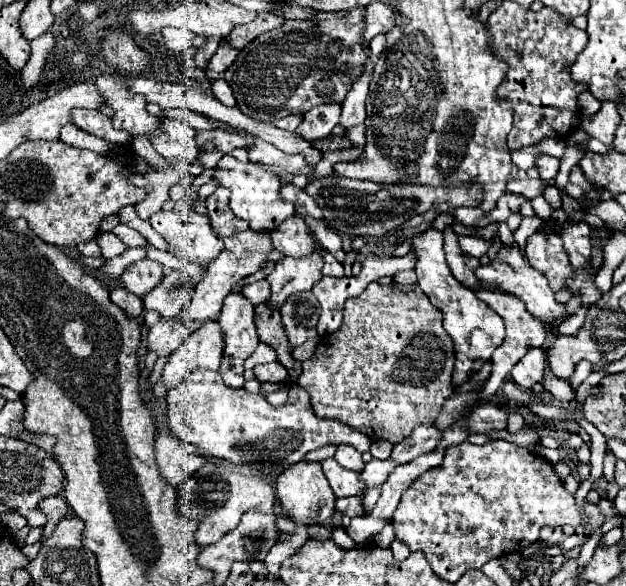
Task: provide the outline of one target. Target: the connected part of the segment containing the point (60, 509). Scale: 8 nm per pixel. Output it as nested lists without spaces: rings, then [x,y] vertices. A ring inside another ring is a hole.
[[[48,497],[48,499],[44,499],[44,501],[40,503],[40,511],[48,517],[48,523],[46,523],[46,527],[44,527],[44,535],[42,535],[42,537],[50,535],[50,533],[54,531],[56,523],[58,523],[62,517],[68,515],[68,507],[66,507],[66,501],[64,501],[62,497]]]

